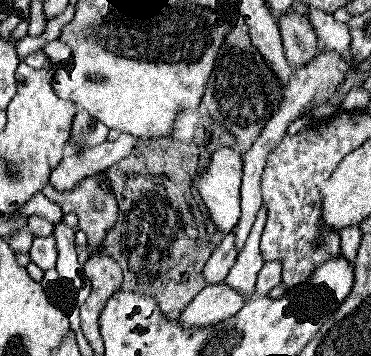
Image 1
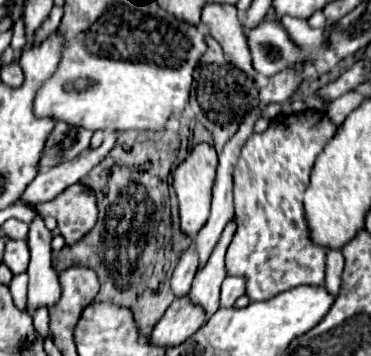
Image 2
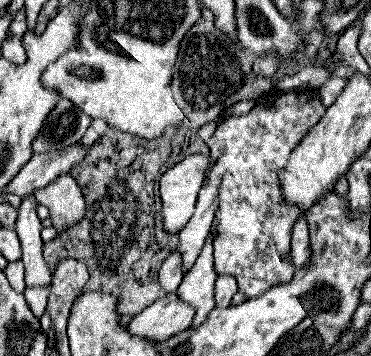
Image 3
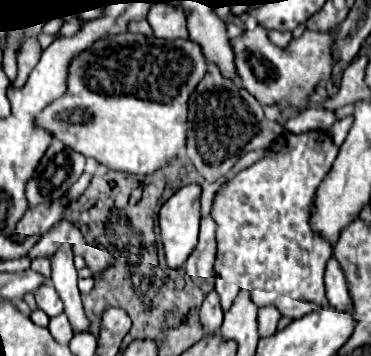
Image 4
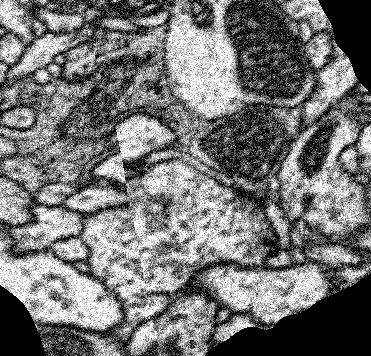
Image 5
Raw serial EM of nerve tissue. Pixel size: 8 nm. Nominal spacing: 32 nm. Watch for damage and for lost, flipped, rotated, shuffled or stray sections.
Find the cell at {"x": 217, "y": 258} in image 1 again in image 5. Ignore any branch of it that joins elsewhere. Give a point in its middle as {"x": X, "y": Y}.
{"x": 53, "y": 195}

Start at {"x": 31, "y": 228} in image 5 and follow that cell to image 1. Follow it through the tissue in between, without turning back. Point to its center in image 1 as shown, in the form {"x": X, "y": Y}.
{"x": 243, "y": 274}

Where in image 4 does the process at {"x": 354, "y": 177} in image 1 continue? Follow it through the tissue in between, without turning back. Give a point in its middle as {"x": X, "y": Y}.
{"x": 366, "y": 158}

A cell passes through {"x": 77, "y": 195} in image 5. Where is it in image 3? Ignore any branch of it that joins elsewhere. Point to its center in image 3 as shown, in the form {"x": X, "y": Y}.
{"x": 192, "y": 237}

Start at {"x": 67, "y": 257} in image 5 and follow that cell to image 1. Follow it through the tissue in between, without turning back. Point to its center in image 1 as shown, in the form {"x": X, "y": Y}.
{"x": 269, "y": 277}

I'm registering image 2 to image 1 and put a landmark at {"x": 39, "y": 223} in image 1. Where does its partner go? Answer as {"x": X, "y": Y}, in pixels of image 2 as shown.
{"x": 15, "y": 227}

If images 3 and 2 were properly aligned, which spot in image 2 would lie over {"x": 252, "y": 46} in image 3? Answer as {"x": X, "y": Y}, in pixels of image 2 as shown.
{"x": 263, "y": 72}

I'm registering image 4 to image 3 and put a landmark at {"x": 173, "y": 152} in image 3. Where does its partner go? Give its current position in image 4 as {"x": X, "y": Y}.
{"x": 170, "y": 183}

